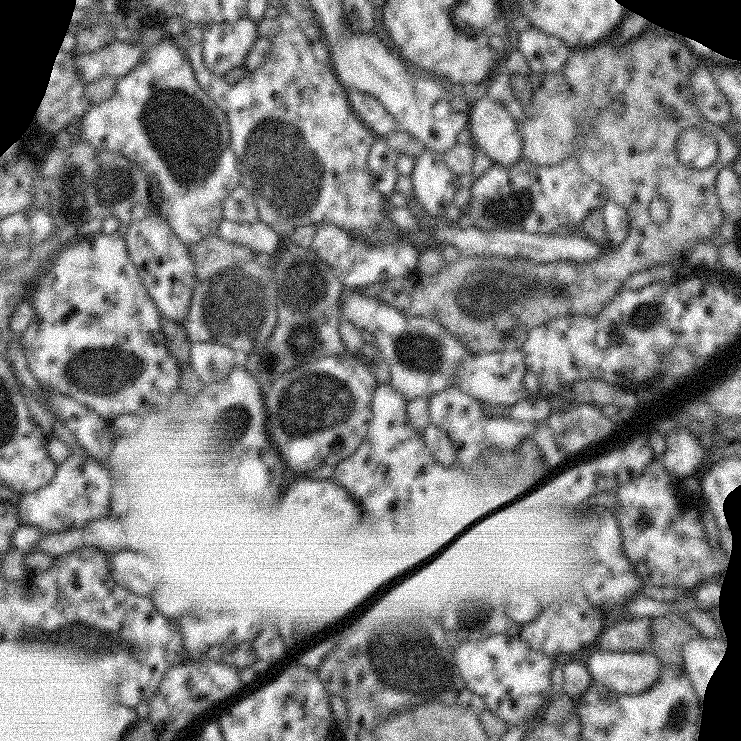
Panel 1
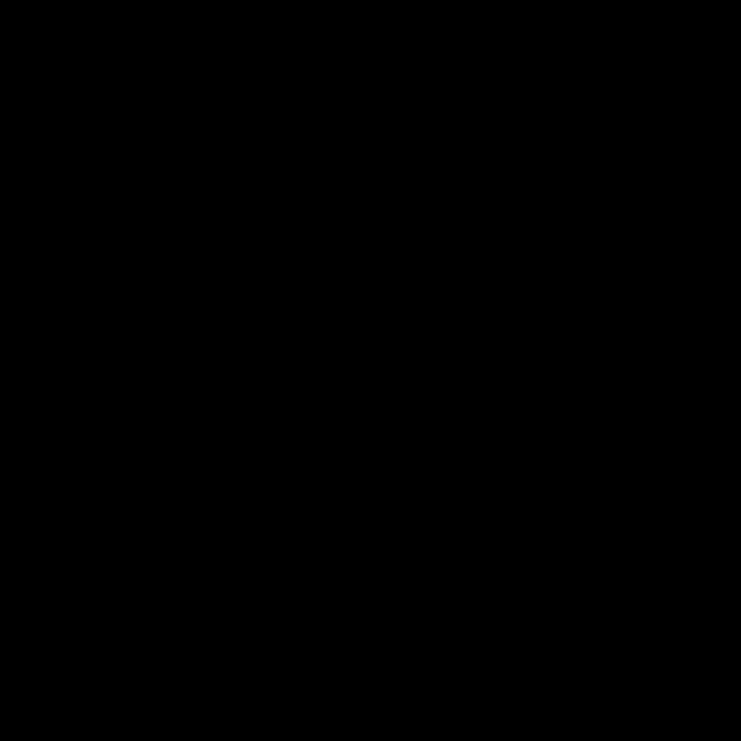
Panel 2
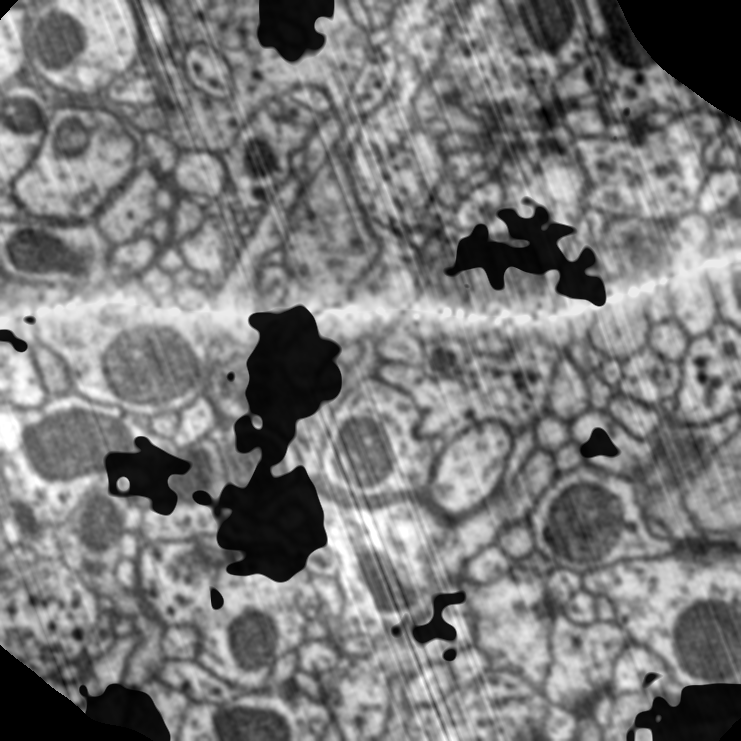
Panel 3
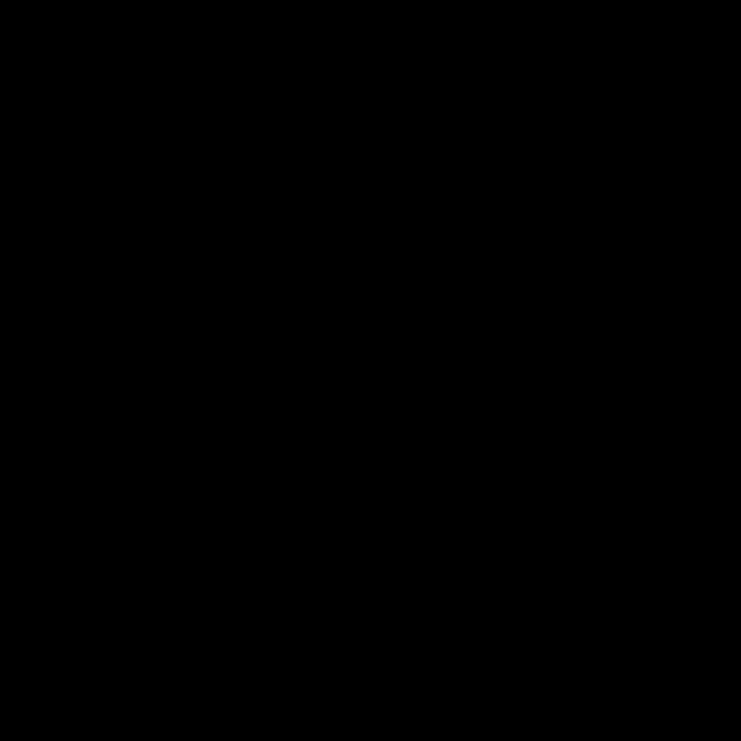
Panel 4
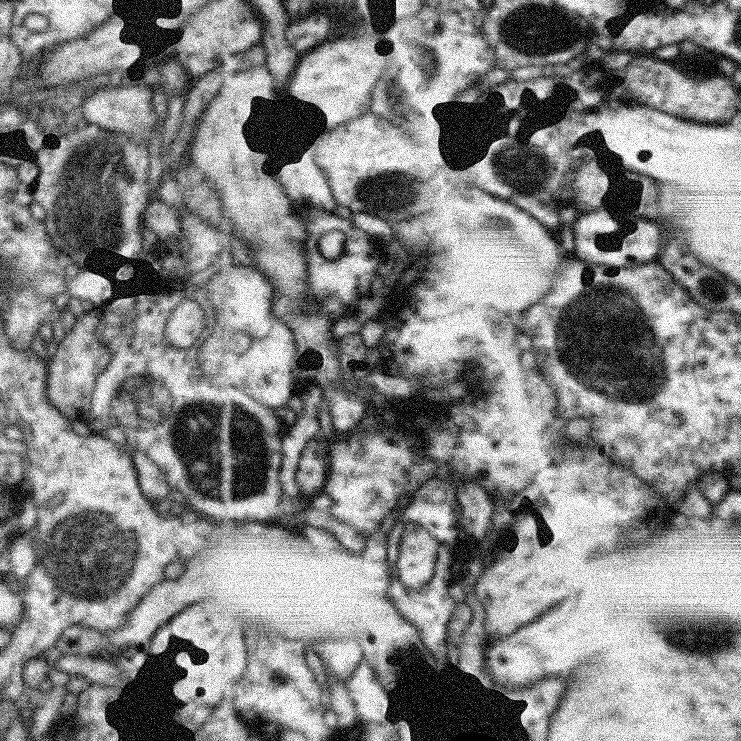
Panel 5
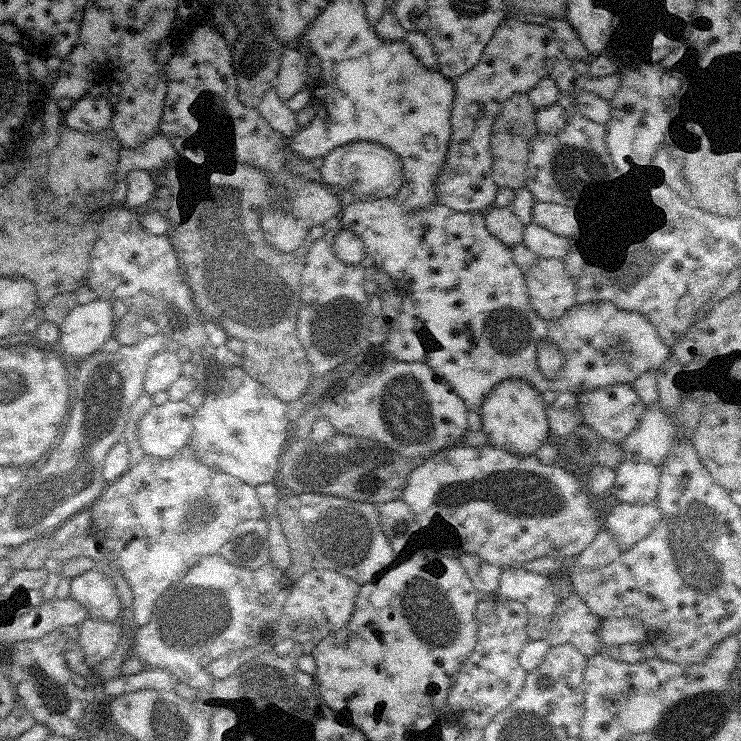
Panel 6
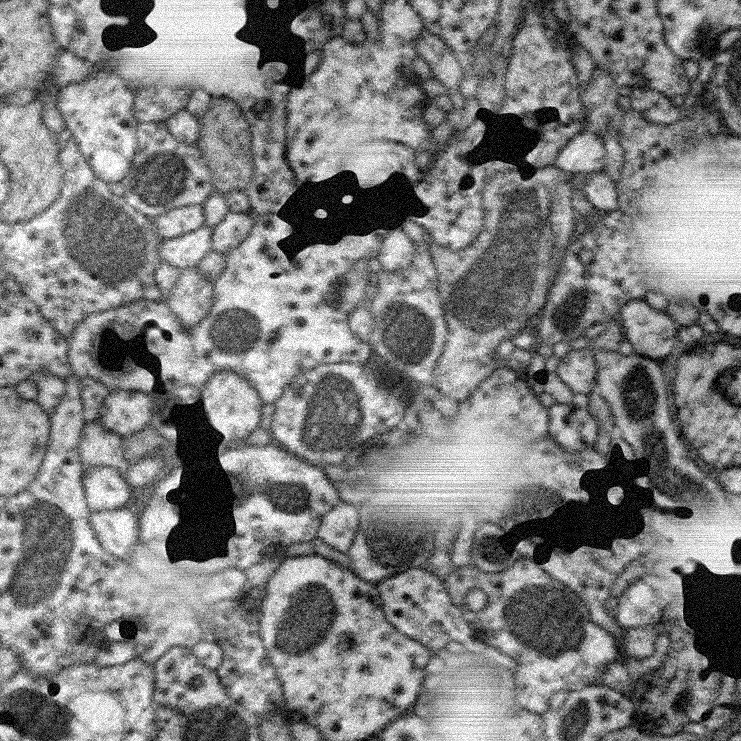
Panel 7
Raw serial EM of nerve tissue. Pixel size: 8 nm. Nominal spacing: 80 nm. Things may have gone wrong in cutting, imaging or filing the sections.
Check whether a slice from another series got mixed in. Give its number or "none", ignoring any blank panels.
5

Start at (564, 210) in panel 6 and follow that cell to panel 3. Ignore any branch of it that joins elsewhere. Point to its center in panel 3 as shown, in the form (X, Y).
(640, 421)

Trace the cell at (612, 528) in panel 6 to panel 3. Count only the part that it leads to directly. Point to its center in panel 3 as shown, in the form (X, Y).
(431, 684)

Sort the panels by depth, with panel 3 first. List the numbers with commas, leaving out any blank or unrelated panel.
3, 1, 7, 6

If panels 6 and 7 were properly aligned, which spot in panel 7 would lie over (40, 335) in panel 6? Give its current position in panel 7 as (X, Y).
(700, 335)

